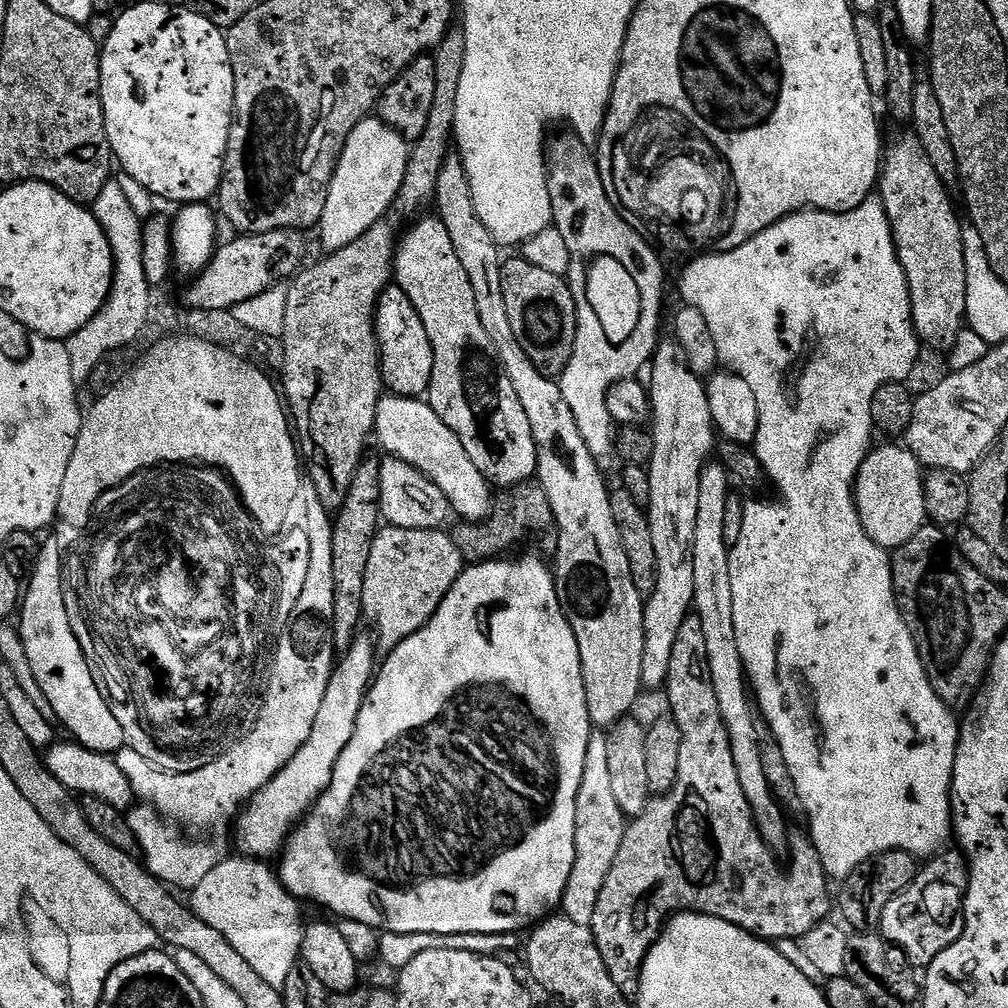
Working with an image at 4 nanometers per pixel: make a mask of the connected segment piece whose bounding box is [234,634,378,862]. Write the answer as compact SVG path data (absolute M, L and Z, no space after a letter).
M365 634L357 635L356 640L350 646L350 650L339 657L338 663L332 669L332 677L326 686L326 698L322 698L322 706L318 710L318 718L314 720L314 730L310 730L310 738L298 750L298 754L290 760L283 770L266 785L262 791L248 801L246 807L238 817L240 833L235 833L234 840L240 843L239 851L245 857L255 858L261 862L267 861L267 856L279 857L283 853L288 837L294 829L303 821L304 817L316 807L320 801L320 795L330 786L332 775L336 770L336 764L343 756L343 751L350 746L350 740L354 738L356 723L360 717L360 711L368 698L368 693L374 683L374 677L378 672L378 648L373 637Z

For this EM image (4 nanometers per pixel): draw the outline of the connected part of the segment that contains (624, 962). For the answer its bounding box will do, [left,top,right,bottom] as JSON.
[591,614,834,998]

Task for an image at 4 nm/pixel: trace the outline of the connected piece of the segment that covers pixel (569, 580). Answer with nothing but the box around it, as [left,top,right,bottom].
[434,154,646,730]

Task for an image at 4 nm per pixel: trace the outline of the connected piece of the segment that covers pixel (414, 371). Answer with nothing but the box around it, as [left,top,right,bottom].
[376,282,434,397]

